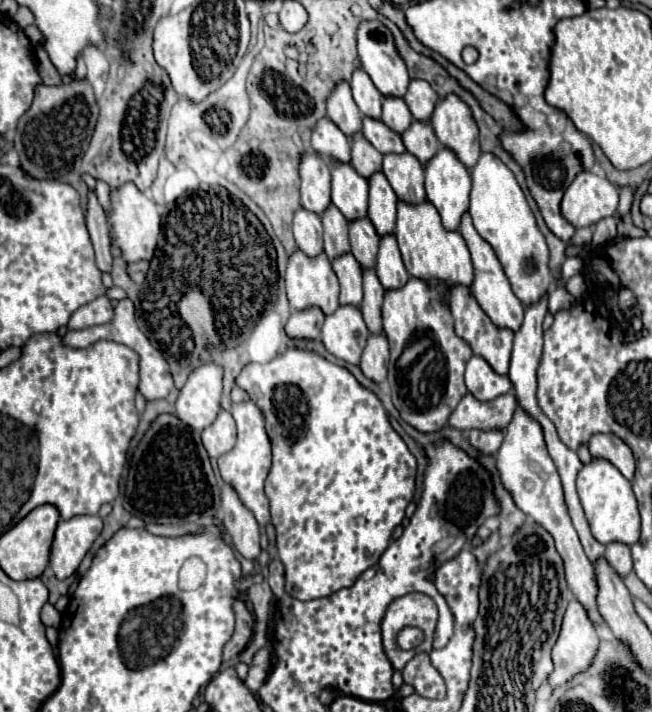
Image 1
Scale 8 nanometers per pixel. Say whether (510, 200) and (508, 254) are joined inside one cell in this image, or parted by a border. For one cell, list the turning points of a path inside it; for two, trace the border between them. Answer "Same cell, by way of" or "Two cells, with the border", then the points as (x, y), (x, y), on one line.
Same cell, by way of (504, 250)

